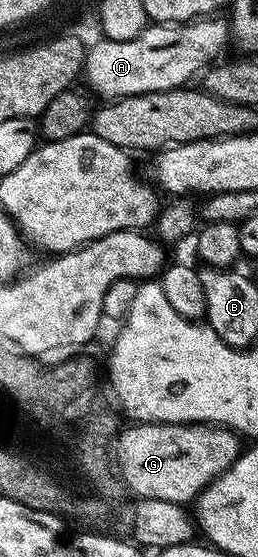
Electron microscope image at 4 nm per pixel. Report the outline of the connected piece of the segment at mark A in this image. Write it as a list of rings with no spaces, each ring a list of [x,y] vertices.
[[[206,16],[195,18],[192,22],[162,22],[160,24],[150,24],[145,27],[144,32],[135,40],[119,40],[111,42],[100,40],[94,46],[88,47],[83,63],[83,78],[89,81],[88,89],[94,95],[98,94],[98,99],[112,100],[115,98],[126,98],[136,94],[146,94],[147,92],[163,92],[164,90],[180,90],[193,77],[200,75],[210,64],[216,63],[222,57],[225,45],[231,42],[231,26],[225,22],[221,16]]]

